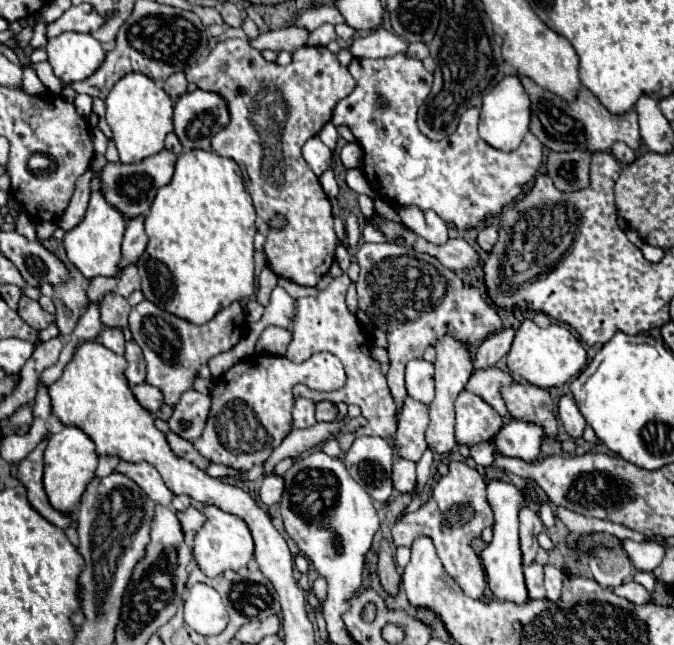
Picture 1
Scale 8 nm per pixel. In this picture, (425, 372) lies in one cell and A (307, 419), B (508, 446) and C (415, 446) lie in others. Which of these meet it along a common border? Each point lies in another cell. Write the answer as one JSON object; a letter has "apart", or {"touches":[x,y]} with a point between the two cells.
{"A":"apart","B":"apart","C":{"touches":[417,400]}}

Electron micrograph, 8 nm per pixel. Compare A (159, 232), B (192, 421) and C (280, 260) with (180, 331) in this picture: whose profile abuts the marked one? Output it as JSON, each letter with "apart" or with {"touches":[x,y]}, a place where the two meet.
{"A":{"touches":[186,319]},"B":{"touches":[181,395]},"C":"apart"}

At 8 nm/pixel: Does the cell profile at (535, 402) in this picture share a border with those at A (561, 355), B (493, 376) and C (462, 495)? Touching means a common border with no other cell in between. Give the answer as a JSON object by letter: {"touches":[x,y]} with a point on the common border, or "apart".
{"A":{"touches":[532,383]},"B":{"touches":[504,398]},"C":"apart"}

